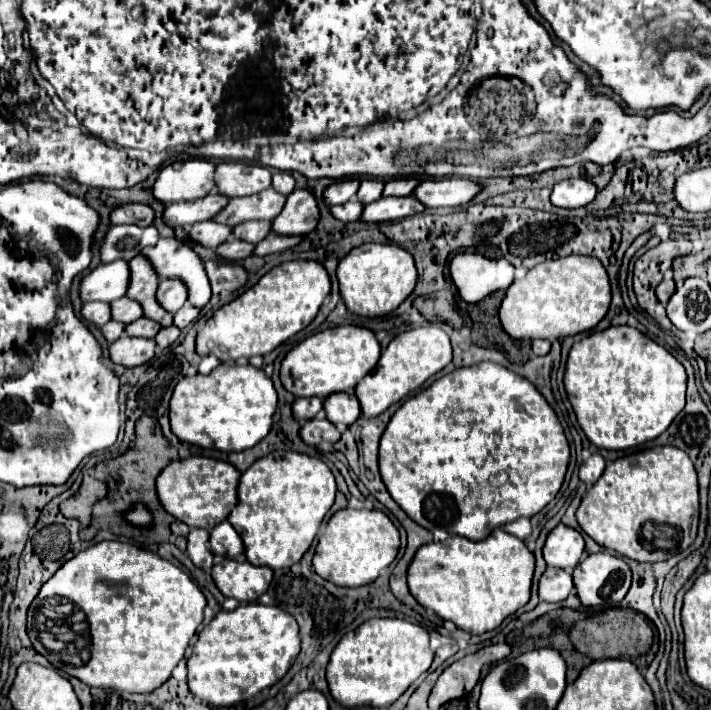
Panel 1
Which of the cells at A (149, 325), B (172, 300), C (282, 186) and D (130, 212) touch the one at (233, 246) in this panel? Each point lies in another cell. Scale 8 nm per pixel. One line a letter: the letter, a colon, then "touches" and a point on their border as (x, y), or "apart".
A: apart
B: apart
C: apart
D: apart

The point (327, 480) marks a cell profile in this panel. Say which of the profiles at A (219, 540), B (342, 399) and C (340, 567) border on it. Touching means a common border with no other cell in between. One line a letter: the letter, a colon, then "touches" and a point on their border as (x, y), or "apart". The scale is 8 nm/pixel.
A: touches (237, 533)
B: apart
C: touches (322, 526)

